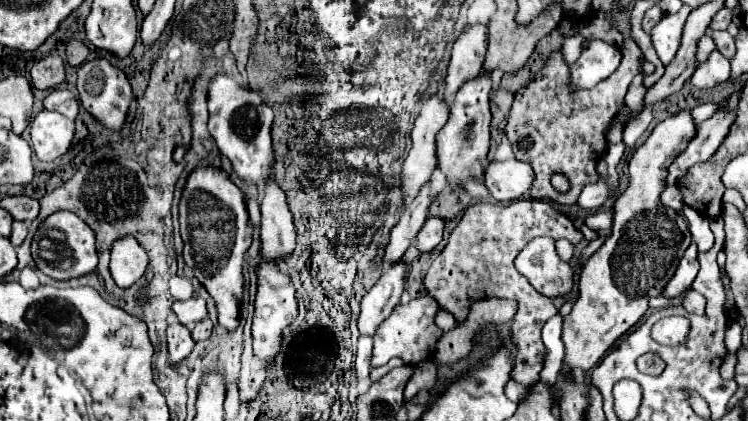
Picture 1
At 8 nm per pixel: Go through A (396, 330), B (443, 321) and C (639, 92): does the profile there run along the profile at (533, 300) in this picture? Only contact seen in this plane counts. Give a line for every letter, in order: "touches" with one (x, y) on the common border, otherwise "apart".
A: touches (436, 300)
B: touches (450, 314)
C: apart

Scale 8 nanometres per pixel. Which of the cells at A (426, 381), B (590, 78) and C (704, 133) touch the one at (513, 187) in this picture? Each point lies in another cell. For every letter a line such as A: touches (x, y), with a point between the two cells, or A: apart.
A: apart
B: apart
C: apart

